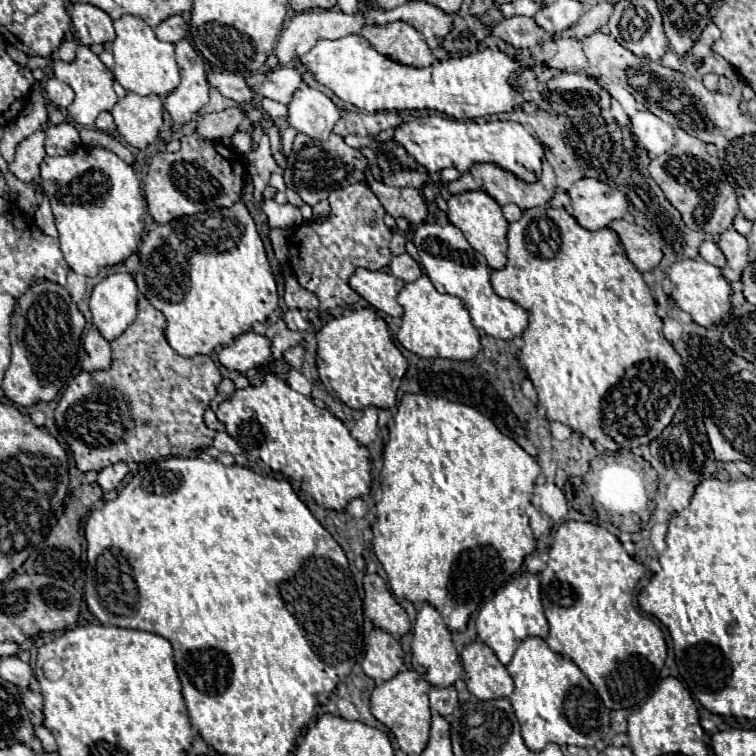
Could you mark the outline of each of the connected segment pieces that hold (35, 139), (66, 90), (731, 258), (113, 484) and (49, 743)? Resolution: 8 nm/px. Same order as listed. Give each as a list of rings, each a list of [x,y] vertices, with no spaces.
[[[37,130],[17,146],[17,156],[9,164],[9,170],[23,182],[39,178],[39,164],[45,158],[45,132]]]
[[[49,78],[45,82],[45,94],[59,108],[67,108],[73,102],[73,98],[75,98],[73,90],[65,82],[61,82],[57,78]]]
[[[729,228],[727,232],[721,234],[717,246],[721,248],[721,252],[723,252],[725,258],[727,258],[727,266],[721,270],[723,276],[725,276],[729,282],[739,280],[743,268],[745,268],[747,262],[749,262],[745,236],[741,236],[741,234],[735,232],[733,228]]]
[[[117,462],[113,466],[107,466],[99,472],[99,480],[97,484],[103,490],[115,490],[119,486],[119,482],[129,474],[129,464],[127,462]]]
[[[37,724],[37,726],[35,726],[35,736],[41,740],[41,744],[43,744],[43,748],[45,748],[47,752],[51,752],[51,750],[57,750],[55,738],[53,738],[53,734],[51,734],[51,732],[49,732],[45,726]]]

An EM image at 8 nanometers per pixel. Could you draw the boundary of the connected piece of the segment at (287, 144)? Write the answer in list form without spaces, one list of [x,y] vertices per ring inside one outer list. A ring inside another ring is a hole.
[[[285,128],[281,132],[281,146],[283,146],[283,154],[289,156],[291,154],[291,146],[293,146],[293,140],[295,140],[295,130],[293,128]]]

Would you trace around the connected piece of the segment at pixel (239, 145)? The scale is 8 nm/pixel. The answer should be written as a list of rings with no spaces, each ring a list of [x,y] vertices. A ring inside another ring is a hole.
[[[241,130],[231,138],[231,142],[233,142],[233,146],[235,146],[239,152],[243,152],[243,154],[249,154],[249,152],[251,152],[251,148],[253,148],[251,134],[241,132]]]

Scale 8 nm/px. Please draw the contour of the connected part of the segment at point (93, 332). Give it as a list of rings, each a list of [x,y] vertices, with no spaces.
[[[89,328],[85,342],[85,358],[81,362],[81,368],[85,372],[97,372],[97,370],[109,370],[111,368],[111,350],[109,350],[109,342],[105,342],[105,338],[101,338],[101,334],[97,334],[97,328]]]

